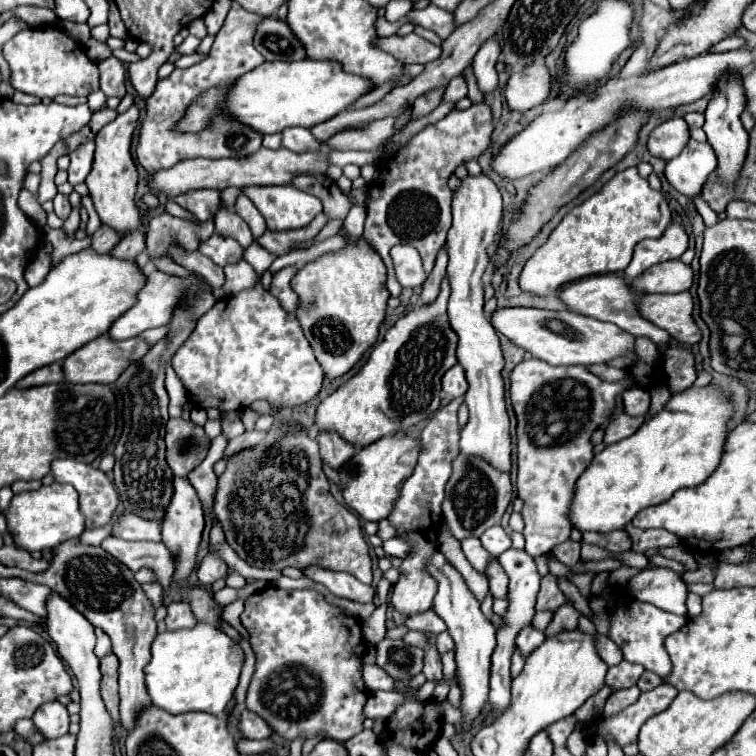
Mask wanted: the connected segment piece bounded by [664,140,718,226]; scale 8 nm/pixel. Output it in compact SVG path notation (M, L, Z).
M690 140L688 146L682 150L680 156L672 158L666 164L666 180L684 196L688 196L698 214L704 218L706 226L712 226L718 216L716 212L704 202L700 200L700 190L708 178L708 174L716 168L716 154L712 150L712 146L708 146L708 142L700 144L696 140Z

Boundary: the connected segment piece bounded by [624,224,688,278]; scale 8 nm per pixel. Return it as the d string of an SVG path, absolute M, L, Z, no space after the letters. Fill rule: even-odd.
M670 224L664 236L656 240L642 240L634 248L630 266L624 270L626 278L636 278L654 264L680 258L688 248L688 234L680 224Z

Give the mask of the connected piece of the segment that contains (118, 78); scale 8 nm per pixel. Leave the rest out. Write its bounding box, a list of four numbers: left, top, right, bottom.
[98,56,126,98]

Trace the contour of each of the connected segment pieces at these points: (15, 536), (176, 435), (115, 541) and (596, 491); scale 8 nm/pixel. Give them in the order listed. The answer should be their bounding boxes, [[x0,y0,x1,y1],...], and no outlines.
[[6,482,84,552],[166,418,210,476],[102,538,174,592],[570,384,734,534]]

